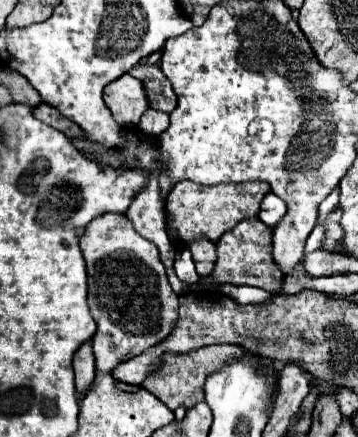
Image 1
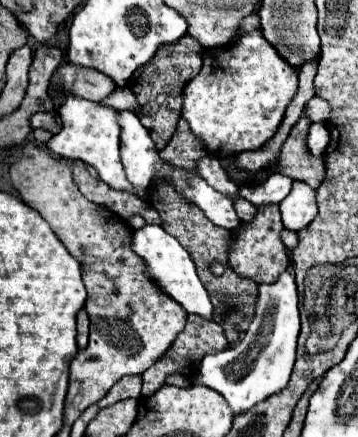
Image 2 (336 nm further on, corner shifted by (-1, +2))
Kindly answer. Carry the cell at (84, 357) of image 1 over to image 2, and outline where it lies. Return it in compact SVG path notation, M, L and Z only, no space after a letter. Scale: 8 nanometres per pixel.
M81 310L77 314L77 346L79 346L79 350L83 350L87 346L87 340L89 340L89 318L87 318L87 312Z

